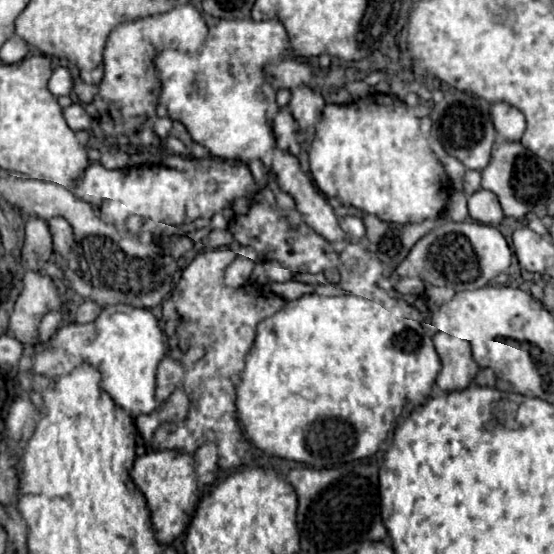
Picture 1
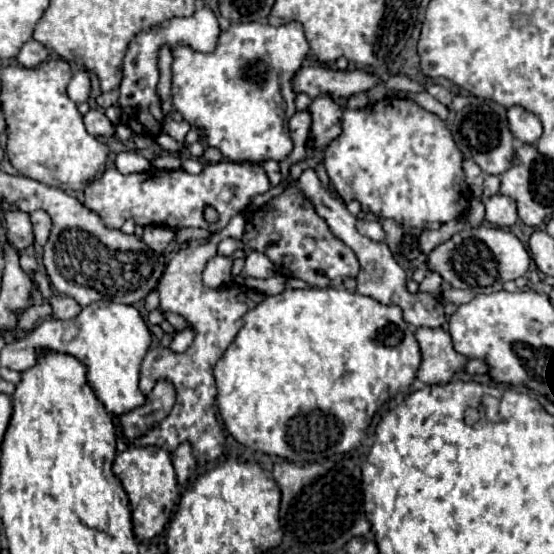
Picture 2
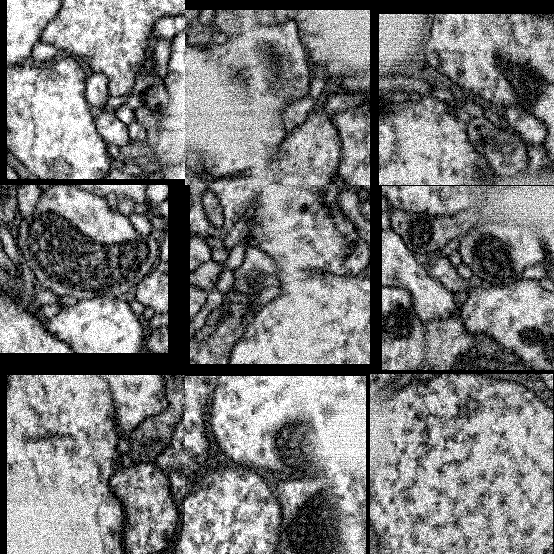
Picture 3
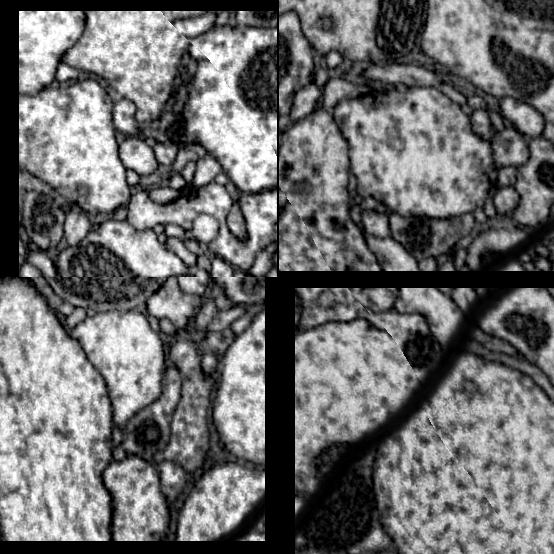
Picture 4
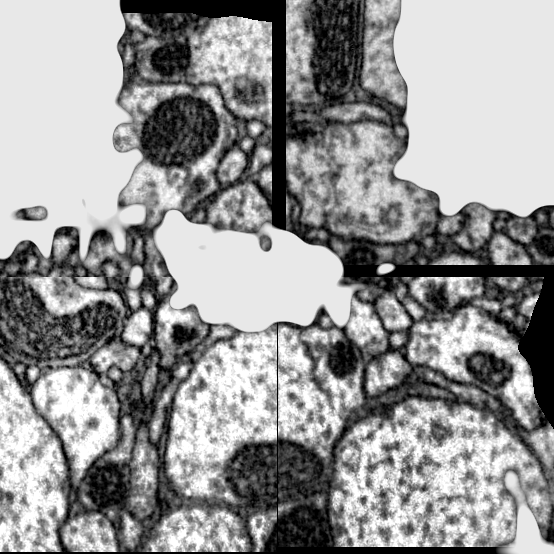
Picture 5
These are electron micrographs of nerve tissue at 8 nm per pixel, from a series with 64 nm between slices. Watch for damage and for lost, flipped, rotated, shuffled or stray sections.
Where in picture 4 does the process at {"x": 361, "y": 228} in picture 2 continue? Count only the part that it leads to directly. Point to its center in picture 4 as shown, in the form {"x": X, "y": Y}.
{"x": 376, "y": 225}

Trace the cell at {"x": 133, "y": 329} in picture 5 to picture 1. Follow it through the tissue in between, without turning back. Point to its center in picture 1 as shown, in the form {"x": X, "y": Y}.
{"x": 240, "y": 273}

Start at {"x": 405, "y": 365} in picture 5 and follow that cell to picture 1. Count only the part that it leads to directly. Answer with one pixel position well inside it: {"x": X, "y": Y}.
{"x": 459, "y": 370}

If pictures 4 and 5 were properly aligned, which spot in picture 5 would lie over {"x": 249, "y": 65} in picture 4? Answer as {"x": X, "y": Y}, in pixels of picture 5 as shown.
{"x": 155, "y": 121}

